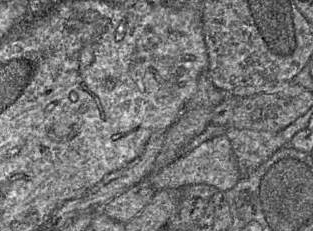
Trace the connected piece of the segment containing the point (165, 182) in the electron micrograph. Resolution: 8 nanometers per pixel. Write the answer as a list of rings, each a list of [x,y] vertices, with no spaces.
[[[220,135],[203,142],[160,171],[151,173],[145,179],[156,191],[203,183],[225,192],[237,184],[240,180],[240,173],[228,137]]]

